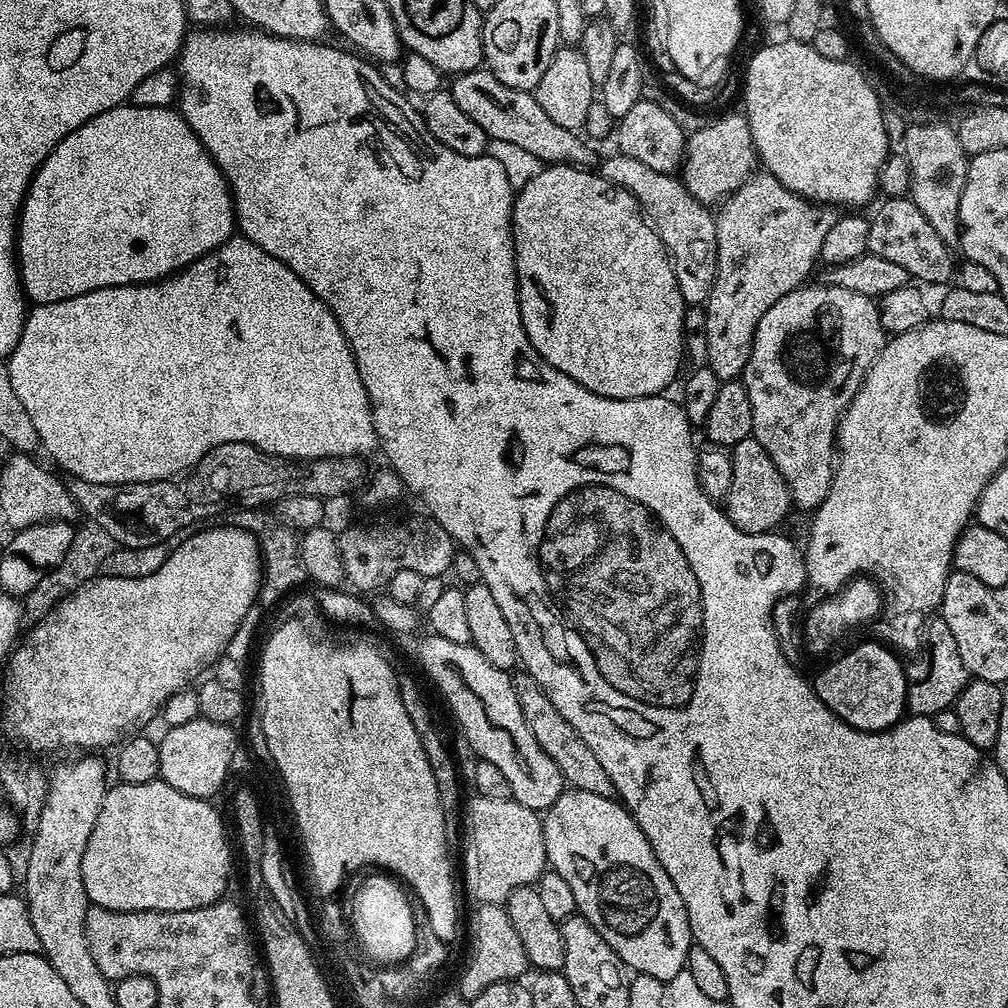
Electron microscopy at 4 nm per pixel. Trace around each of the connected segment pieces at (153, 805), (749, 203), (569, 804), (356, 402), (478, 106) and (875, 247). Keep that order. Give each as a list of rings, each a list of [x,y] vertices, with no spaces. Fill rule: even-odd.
[[[159,778],[141,784],[117,783],[109,787],[104,793],[98,822],[94,822],[94,830],[90,834],[90,842],[82,858],[82,882],[89,901],[97,908],[109,908],[115,912],[181,912],[191,908],[204,908],[221,899],[225,895],[224,887],[228,884],[228,871],[232,868],[232,860],[228,857],[228,836],[224,833],[224,824],[210,805],[208,800],[199,800],[174,790],[174,786]]]
[[[753,174],[748,177],[747,182],[742,185],[731,196],[723,201],[721,212],[715,213],[716,233],[718,234],[718,268],[716,269],[716,281],[712,287],[712,293],[708,295],[708,302],[703,309],[704,312],[704,348],[708,351],[707,367],[714,370],[714,374],[718,374],[721,382],[725,380],[737,379],[743,373],[746,362],[750,358],[750,350],[752,343],[756,337],[758,330],[758,322],[762,322],[762,314],[766,314],[766,310],[770,310],[770,306],[774,306],[774,302],[778,302],[778,298],[782,298],[786,294],[790,294],[794,289],[801,287],[805,283],[804,280],[812,272],[812,267],[818,264],[820,260],[820,251],[822,250],[822,241],[826,239],[826,233],[830,231],[830,226],[834,226],[834,222],[838,219],[838,212],[835,207],[826,203],[817,203],[814,200],[808,200],[805,196],[794,194],[786,186],[782,186],[782,182],[778,182],[778,178],[767,174]]]
[[[566,790],[556,799],[556,803],[543,813],[542,823],[544,825],[544,845],[546,846],[546,854],[548,855],[548,864],[551,871],[562,874],[562,878],[566,878],[566,883],[570,885],[570,890],[574,890],[574,902],[579,915],[585,916],[594,926],[594,930],[598,930],[598,934],[602,934],[602,938],[606,938],[610,950],[614,950],[614,954],[618,954],[620,961],[633,973],[649,976],[650,978],[658,978],[665,982],[670,978],[674,978],[674,974],[685,971],[688,963],[688,951],[692,948],[694,941],[692,939],[692,931],[688,925],[688,915],[684,909],[684,903],[674,886],[674,882],[670,882],[670,874],[666,874],[662,862],[658,862],[658,858],[654,854],[646,834],[636,825],[636,820],[633,818],[632,813],[624,807],[623,803],[613,802],[611,799],[599,797],[597,794]]]
[[[233,234],[222,246],[210,250],[205,256],[198,258],[192,264],[188,264],[180,272],[177,272],[176,275],[158,280],[155,284],[110,286],[102,290],[90,290],[90,294],[82,294],[78,298],[66,298],[62,302],[35,305],[25,315],[24,329],[14,346],[14,350],[7,357],[6,363],[8,373],[10,374],[10,386],[14,386],[14,394],[18,398],[18,402],[22,402],[26,414],[30,414],[30,422],[34,422],[34,430],[38,430],[40,448],[52,455],[52,460],[57,464],[57,466],[55,465],[57,469],[65,468],[69,472],[67,474],[69,477],[85,480],[86,482],[94,482],[95,484],[123,484],[127,486],[129,484],[149,484],[155,480],[170,480],[173,476],[179,476],[195,468],[196,463],[206,453],[223,444],[229,446],[250,444],[269,456],[287,458],[297,462],[327,460],[329,458],[364,458],[362,456],[366,455],[367,452],[377,451],[378,448],[376,427],[374,426],[374,418],[372,417],[372,403],[368,400],[366,386],[362,386],[362,378],[358,374],[358,366],[354,362],[352,347],[348,345],[348,339],[342,330],[342,326],[338,326],[338,318],[334,318],[334,314],[328,309],[326,302],[322,302],[322,298],[315,296],[306,286],[306,282],[302,282],[302,278],[298,278],[298,274],[294,274],[294,270],[290,270],[290,266],[278,262],[278,258],[266,254],[266,250],[262,250],[262,246],[250,242],[242,234]]]
[[[481,66],[472,72],[461,72],[450,85],[454,102],[458,107],[466,110],[478,126],[488,135],[489,141],[510,142],[519,149],[528,150],[534,157],[545,165],[570,164],[573,166],[588,166],[592,160],[592,152],[587,148],[585,137],[577,134],[566,126],[558,126],[538,106],[535,95],[523,88],[511,88],[502,82],[487,67]],[[586,144],[586,145],[584,145]]]
[[[888,198],[883,202],[885,204],[876,213],[871,213],[868,221],[870,226],[868,252],[902,266],[902,270],[906,270],[906,274],[913,281],[921,280],[916,281],[921,285],[944,283],[947,285],[954,276],[953,249],[946,242],[942,242],[938,230],[930,226],[926,214],[922,214],[922,210],[914,206],[911,198]]]

